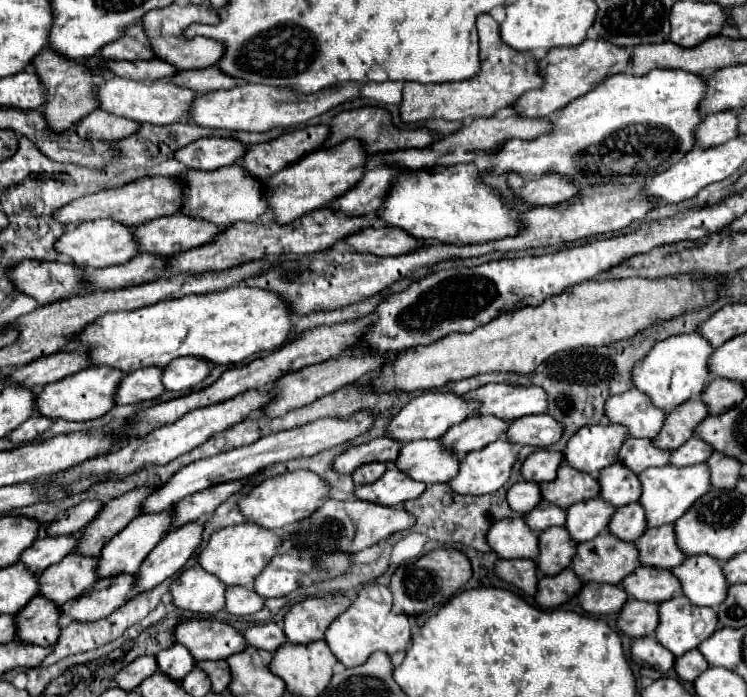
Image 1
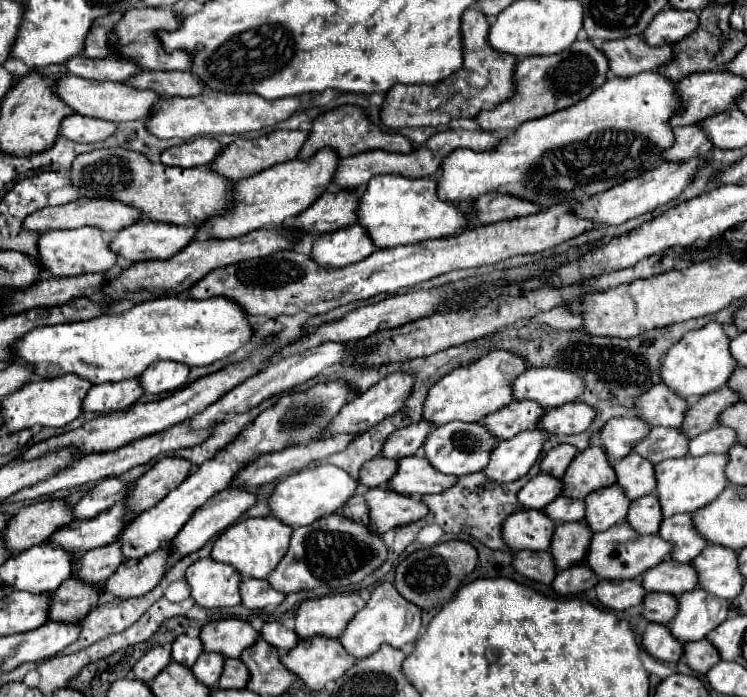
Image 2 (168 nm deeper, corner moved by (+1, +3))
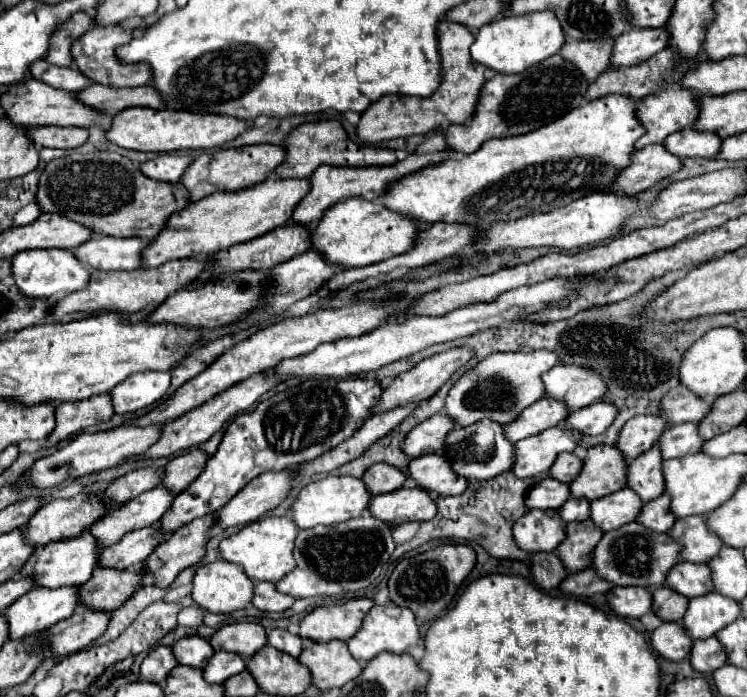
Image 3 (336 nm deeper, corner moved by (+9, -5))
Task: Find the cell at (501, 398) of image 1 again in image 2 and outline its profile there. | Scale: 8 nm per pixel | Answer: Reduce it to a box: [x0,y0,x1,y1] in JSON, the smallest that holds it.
[513,367,585,409]

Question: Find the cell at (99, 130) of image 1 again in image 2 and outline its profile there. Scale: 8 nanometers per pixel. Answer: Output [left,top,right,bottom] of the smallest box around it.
[61,115,117,143]

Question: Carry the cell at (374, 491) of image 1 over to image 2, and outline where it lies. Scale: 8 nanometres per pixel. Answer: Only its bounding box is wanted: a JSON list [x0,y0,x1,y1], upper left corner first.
[389,455,459,497]

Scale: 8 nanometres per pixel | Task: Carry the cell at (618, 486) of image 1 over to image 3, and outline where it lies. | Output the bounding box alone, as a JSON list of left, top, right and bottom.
[627,447,665,503]

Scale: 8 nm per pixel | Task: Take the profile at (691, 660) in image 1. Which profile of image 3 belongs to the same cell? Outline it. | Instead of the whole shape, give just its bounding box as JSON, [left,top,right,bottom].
[689,637,727,675]

